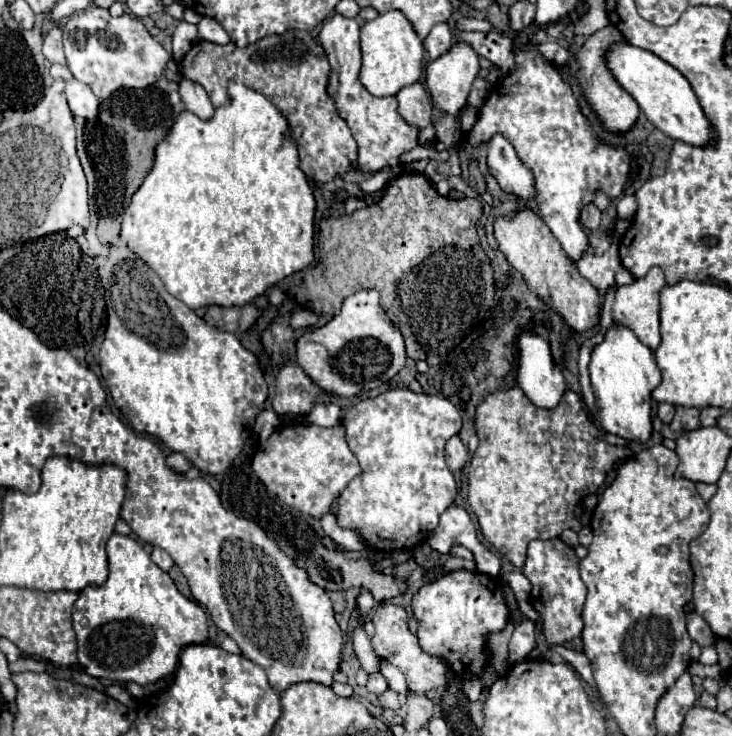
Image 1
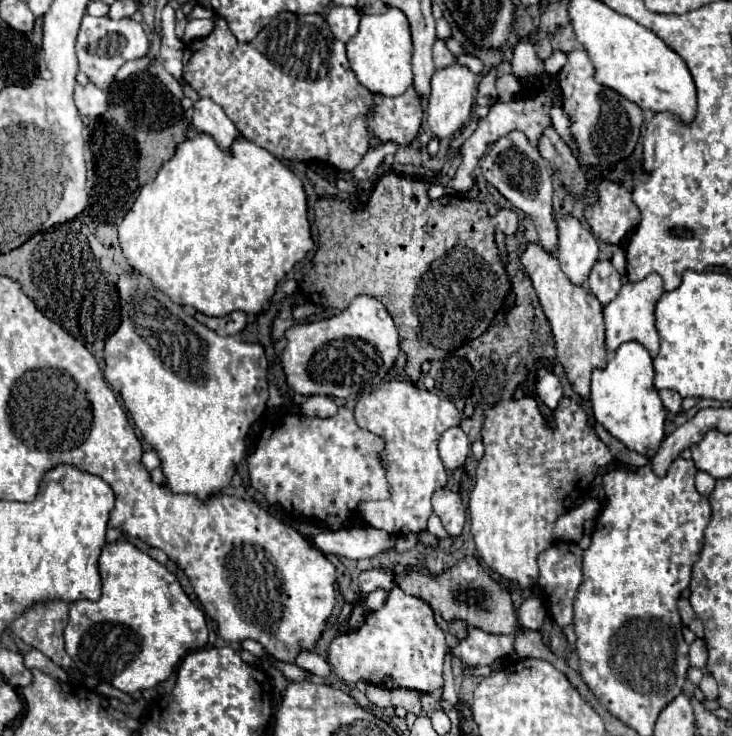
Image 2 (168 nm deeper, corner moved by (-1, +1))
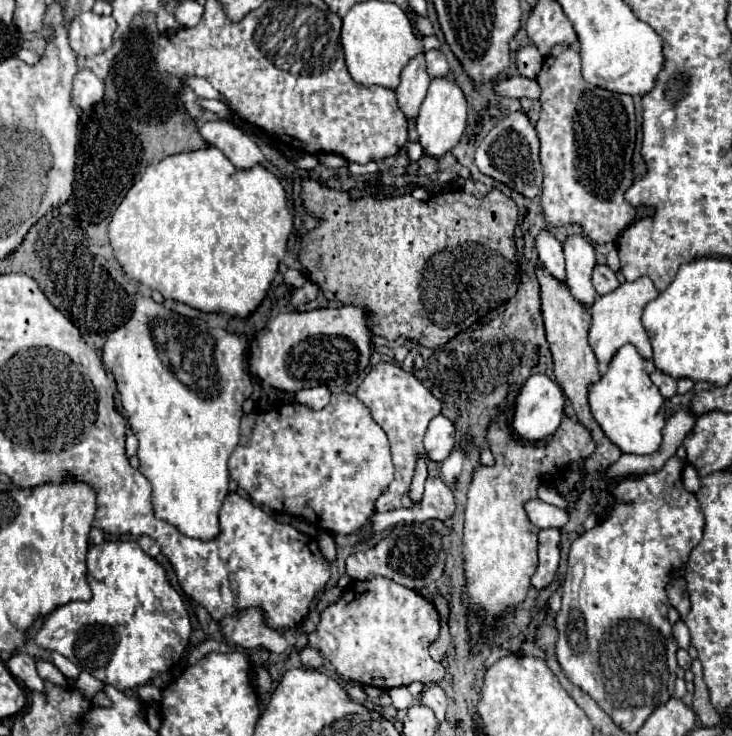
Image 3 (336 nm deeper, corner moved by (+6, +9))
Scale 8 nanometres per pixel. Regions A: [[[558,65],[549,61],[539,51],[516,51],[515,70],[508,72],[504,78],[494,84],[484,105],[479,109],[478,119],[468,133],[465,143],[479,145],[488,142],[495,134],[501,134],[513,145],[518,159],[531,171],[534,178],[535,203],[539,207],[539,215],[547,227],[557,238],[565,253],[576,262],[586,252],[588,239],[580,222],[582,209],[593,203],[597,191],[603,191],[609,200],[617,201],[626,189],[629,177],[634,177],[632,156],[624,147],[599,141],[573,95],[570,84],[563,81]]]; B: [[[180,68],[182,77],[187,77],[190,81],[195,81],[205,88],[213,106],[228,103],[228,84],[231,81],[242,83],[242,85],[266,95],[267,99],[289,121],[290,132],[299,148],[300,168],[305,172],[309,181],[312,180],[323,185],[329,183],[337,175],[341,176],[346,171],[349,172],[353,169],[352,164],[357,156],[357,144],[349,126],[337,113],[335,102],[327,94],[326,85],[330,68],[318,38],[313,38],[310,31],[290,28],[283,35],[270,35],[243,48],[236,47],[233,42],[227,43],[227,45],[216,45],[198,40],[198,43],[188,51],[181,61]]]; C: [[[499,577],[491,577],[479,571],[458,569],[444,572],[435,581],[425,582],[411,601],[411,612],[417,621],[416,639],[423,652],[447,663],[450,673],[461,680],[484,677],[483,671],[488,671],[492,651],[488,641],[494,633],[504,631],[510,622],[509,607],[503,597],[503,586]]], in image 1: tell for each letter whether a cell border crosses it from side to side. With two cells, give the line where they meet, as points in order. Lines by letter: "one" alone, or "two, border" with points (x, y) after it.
A: one
B: one
C: one

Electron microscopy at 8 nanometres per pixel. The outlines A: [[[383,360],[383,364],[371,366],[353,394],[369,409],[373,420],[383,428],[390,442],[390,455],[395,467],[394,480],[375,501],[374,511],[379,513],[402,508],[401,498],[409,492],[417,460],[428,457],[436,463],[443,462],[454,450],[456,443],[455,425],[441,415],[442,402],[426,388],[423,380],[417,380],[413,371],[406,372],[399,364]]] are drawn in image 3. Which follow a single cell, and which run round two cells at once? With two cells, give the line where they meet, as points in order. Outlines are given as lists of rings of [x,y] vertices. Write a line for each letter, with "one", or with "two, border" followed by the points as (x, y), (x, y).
A: two, border (440, 414), (428, 424), (423, 436), (423, 446), (427, 456)

